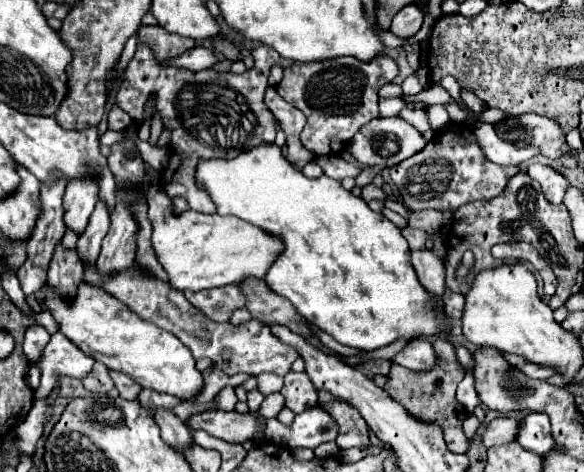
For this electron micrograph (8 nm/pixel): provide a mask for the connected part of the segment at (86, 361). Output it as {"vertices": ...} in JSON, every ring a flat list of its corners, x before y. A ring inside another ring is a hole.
{"vertices":[[58,331,58,333,50,335,50,341,42,349,42,355,34,365,42,373,40,387,34,391,36,399,40,399,40,397,44,397,44,393,48,393,54,387,56,379,60,379,64,375,84,379,88,375,88,371,92,369,94,359,84,355,74,343,70,343,70,339,66,339]]}

